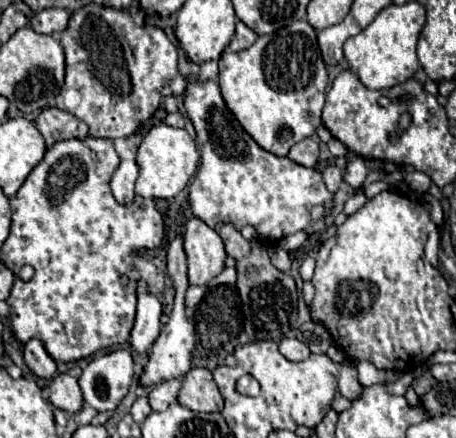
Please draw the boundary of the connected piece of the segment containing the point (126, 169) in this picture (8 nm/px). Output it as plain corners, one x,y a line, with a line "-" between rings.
121,160
119,168
115,170
113,178
111,178
111,190
113,190
113,196
119,204
131,204
133,198
135,198
135,192
133,192
133,186
135,186
135,180
137,180
137,162
135,160

